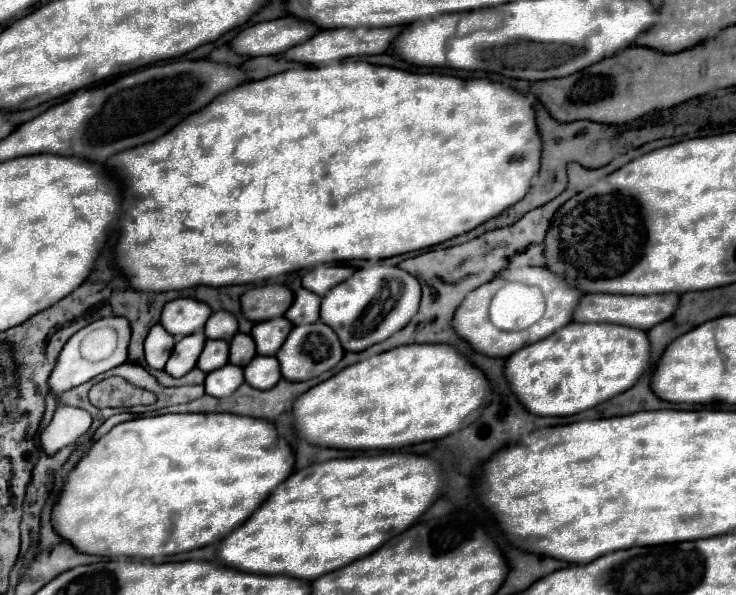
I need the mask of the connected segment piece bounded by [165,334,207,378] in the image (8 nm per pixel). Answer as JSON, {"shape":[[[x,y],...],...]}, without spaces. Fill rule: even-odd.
{"shape":[[[191,334],[191,336],[177,340],[177,344],[173,348],[173,356],[165,364],[165,372],[175,378],[185,376],[197,364],[197,358],[203,350],[205,340],[207,338],[203,334]]]}

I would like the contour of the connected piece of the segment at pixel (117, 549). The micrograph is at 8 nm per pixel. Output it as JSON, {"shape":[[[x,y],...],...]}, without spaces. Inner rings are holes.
{"shape":[[[163,414],[111,428],[67,474],[53,506],[53,528],[79,552],[97,556],[169,556],[215,544],[239,528],[293,470],[293,450],[267,420],[235,414]]]}

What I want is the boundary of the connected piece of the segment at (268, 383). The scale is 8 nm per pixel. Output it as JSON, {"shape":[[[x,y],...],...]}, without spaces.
{"shape":[[[255,356],[245,368],[245,382],[257,390],[269,390],[281,380],[275,356]]]}

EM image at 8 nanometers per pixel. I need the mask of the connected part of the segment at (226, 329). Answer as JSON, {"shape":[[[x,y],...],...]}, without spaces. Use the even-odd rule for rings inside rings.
{"shape":[[[215,312],[205,324],[205,336],[215,340],[231,340],[233,334],[237,334],[237,320],[231,312]]]}

